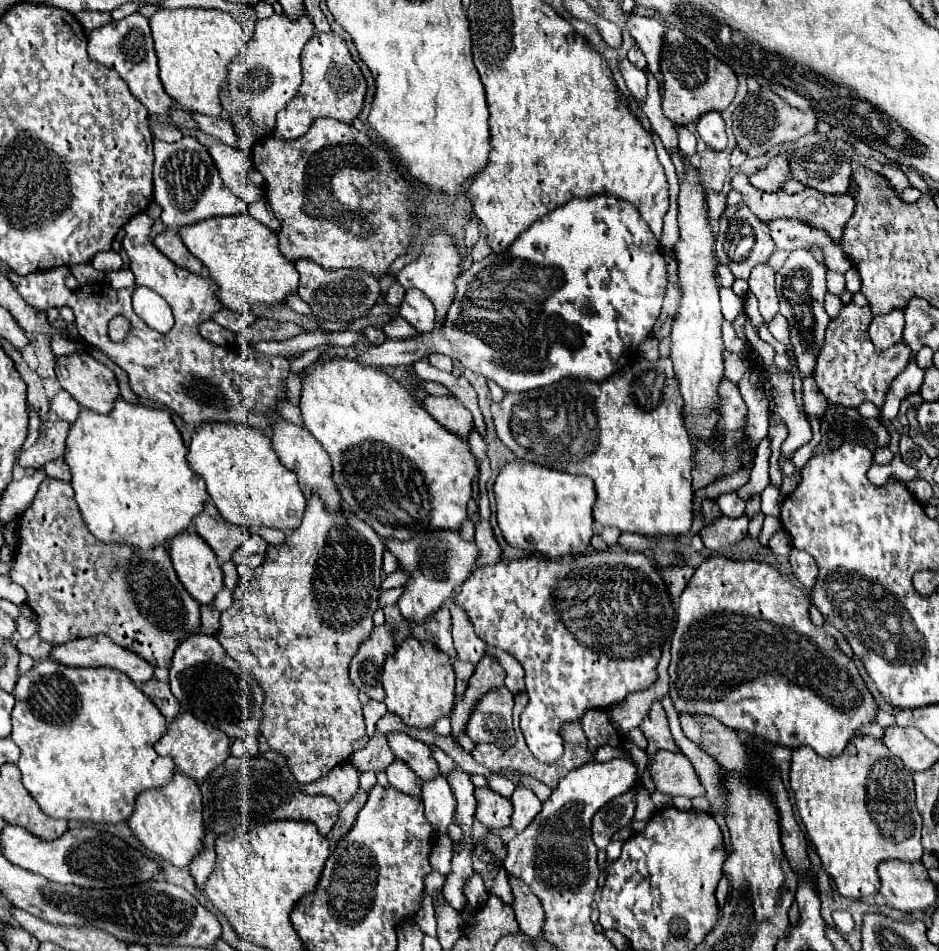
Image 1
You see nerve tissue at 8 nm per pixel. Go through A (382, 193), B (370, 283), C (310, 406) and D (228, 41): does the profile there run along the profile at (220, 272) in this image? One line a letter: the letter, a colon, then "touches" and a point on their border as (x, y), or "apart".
A: touches (281, 253)
B: touches (299, 276)
C: apart
D: apart

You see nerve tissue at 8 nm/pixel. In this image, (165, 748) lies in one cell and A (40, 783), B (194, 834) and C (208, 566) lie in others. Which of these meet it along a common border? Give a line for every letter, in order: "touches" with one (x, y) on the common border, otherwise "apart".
A: touches (159, 753)
B: touches (187, 775)
C: apart

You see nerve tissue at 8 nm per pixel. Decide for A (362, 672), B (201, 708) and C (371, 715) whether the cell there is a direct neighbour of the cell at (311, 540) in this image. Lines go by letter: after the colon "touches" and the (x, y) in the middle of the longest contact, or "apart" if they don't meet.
A: touches (352, 658)
B: touches (246, 673)
C: touches (363, 720)

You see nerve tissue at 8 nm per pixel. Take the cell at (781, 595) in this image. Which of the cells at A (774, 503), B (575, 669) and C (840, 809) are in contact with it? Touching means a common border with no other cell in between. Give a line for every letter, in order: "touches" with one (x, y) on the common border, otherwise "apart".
A: apart
B: touches (674, 620)
C: touches (821, 755)

